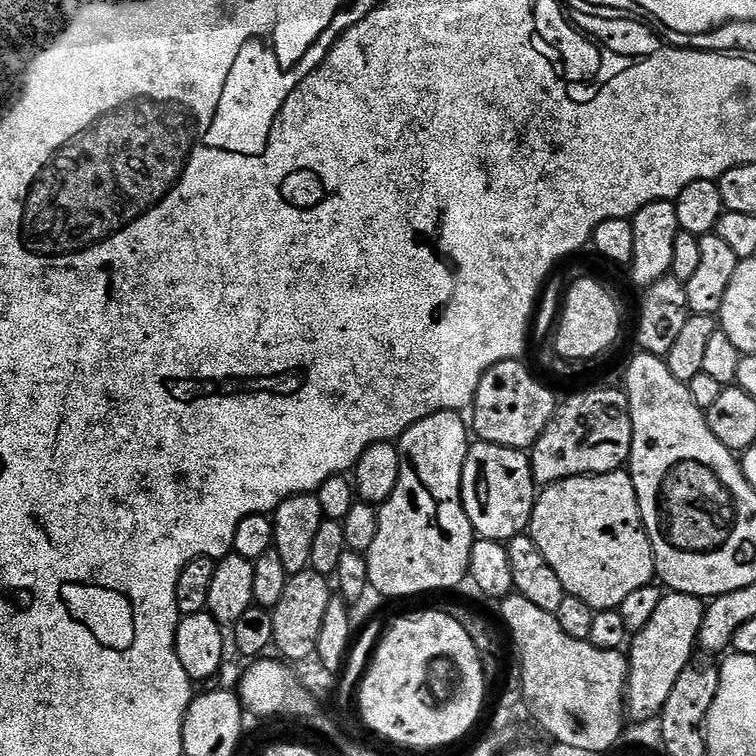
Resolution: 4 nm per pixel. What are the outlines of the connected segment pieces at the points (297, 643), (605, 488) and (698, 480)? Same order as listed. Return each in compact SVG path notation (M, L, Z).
M309 570L288 577L286 591L282 593L278 606L271 609L274 618L272 643L275 651L280 651L279 655L285 661L297 662L316 655L319 634L322 632L326 610L330 606L333 596L333 585L330 583L329 577L322 574Z
M624 470L604 472L601 476L567 476L557 484L547 485L537 495L530 535L538 550L542 550L542 558L546 558L554 574L558 574L565 593L582 598L586 606L597 612L619 609L629 594L653 583L656 576L656 559L642 522L638 494L634 490L631 475Z
M676 460L656 488L654 520L658 536L680 554L710 556L722 554L738 528L738 500L732 488L714 468L700 460Z

